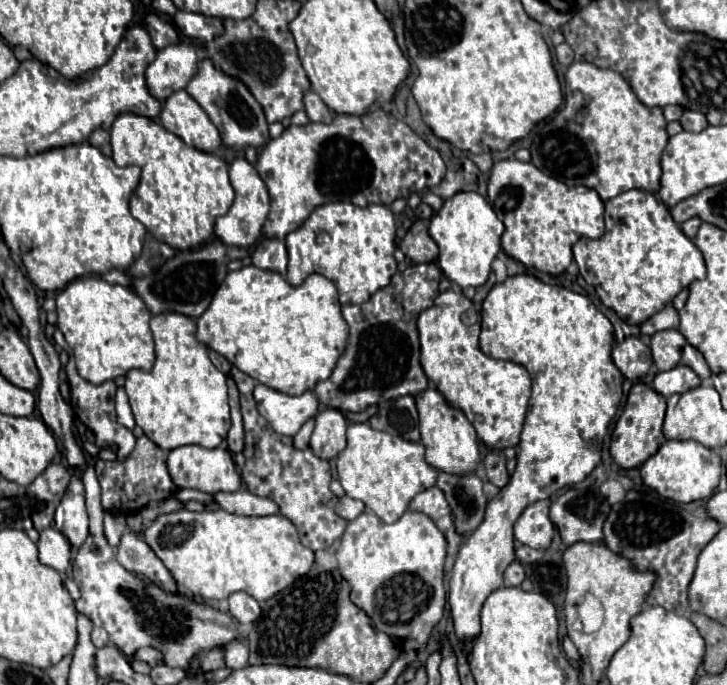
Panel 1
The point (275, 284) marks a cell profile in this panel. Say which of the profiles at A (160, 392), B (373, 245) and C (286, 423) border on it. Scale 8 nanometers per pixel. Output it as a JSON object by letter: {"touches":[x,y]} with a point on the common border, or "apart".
{"A":{"touches":[197,336]},"B":{"touches":[321,275]},"C":{"touches":[283,391]}}

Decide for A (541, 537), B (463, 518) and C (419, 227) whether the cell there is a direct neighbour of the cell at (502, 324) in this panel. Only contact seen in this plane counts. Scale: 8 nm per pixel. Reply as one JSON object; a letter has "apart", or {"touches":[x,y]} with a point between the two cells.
{"A":{"touches":[521,513]},"B":{"touches":[481,522]},"C":"apart"}

